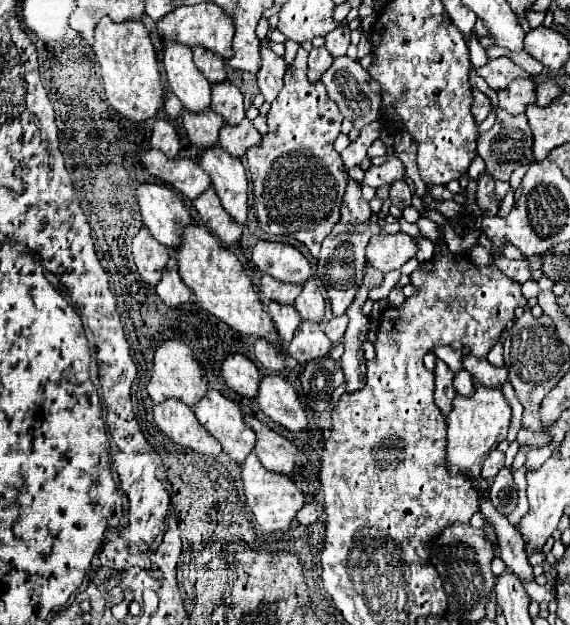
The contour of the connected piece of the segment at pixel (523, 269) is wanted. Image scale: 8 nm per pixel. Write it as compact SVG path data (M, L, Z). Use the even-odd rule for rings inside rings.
M504 256L496 258L496 266L500 270L504 270L504 274L508 278L514 278L514 282L526 282L530 278L530 262L529 260L506 260Z

